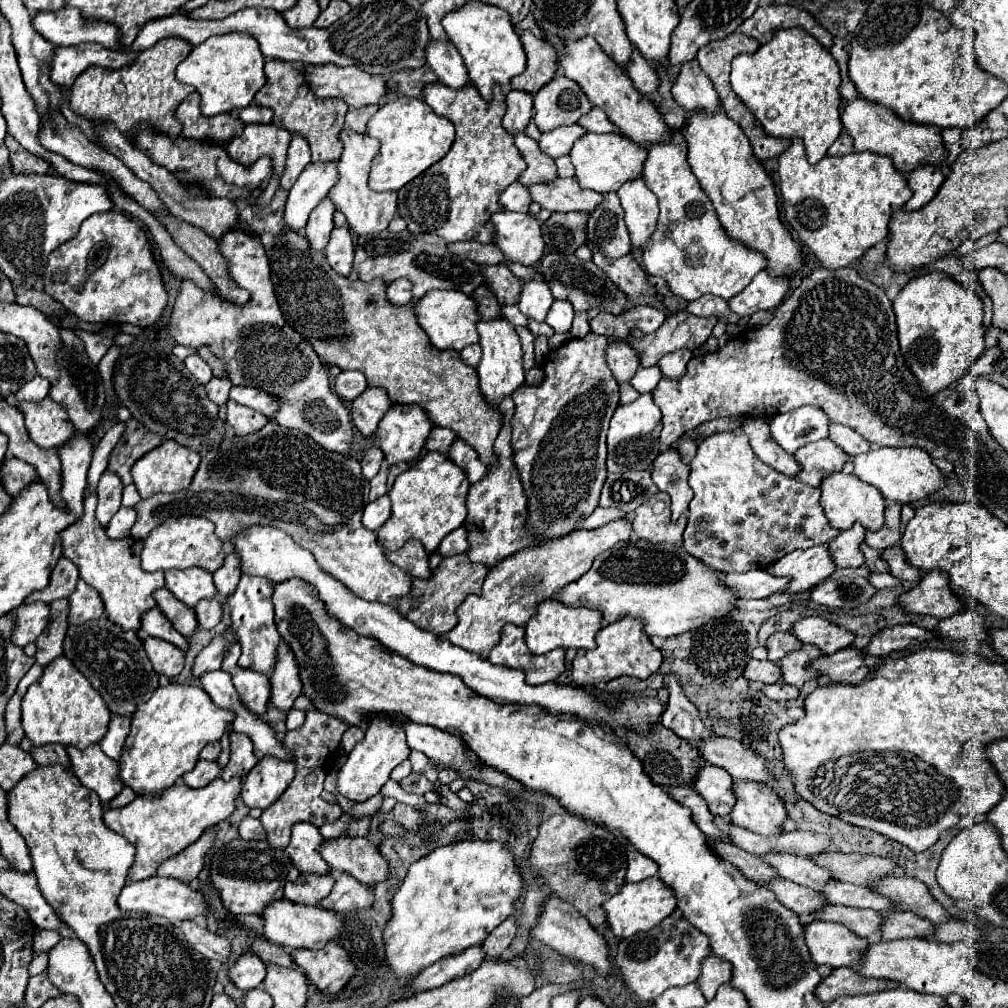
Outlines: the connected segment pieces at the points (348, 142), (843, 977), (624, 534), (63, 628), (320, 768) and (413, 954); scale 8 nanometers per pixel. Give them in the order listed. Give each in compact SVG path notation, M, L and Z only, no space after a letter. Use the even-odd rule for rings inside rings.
M343 128L343 132L339 134L339 140L345 144L345 150L337 162L337 170L339 170L339 180L337 184L331 188L329 198L335 204L335 208L339 212L345 214L349 228L363 236L363 234L371 234L371 232L381 232L387 228L389 220L395 216L397 210L397 194L395 192L375 192L367 186L367 176L369 176L369 168L371 168L371 160L379 150L379 140L367 136L367 134L359 134L353 132L349 128Z
M837 968L819 982L815 996L819 998L819 1002L827 1004L843 994L869 994L869 992L881 992L881 990L889 990L897 986L899 984L891 980L867 978L853 968Z
M615 518L597 530L575 530L567 536L559 536L559 540L547 540L547 544L539 544L539 548L531 546L515 552L489 570L481 594L471 594L465 598L465 602L461 602L457 608L457 626L439 638L449 640L459 648L467 648L477 656L487 656L499 642L499 634L505 624L513 622L517 626L525 626L535 614L539 602L551 598L555 590L583 576L601 552L609 550L619 540L629 540L631 532L631 518Z
M55 600L55 604L51 604L51 622L47 626L47 630L39 636L37 644L37 654L35 654L35 662L41 666L47 666L51 660L55 660L57 656L63 654L63 640L65 640L65 632L67 632L67 616L69 616L71 606L67 604L67 600Z
M307 710L305 724L299 730L291 730L285 734L283 744L285 744L285 748L289 748L295 754L297 774L295 774L293 782L289 784L289 788L281 794L281 798L275 804L271 804L259 818L263 824L265 836L267 836L265 840L271 842L271 848L285 848L289 844L291 826L297 822L311 822L311 824L319 826L321 822L323 824L335 822L341 816L341 812L343 812L341 806L323 800L321 792L323 792L325 776L333 766L341 736L347 728L349 728L349 724L335 718L335 716L327 716L323 712L317 712L317 710Z
M455 842L411 864L401 888L391 900L393 914L383 930L383 962L391 974L411 978L425 970L413 978L405 996L439 988L479 968L485 958L479 944L513 912L521 886L523 880L513 854L499 842ZM445 956L447 960L441 960Z

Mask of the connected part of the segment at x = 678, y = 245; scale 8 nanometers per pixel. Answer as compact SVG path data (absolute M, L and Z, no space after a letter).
M673 132L671 142L653 144L645 162L643 178L659 198L657 228L643 246L643 264L647 274L661 276L673 294L685 300L697 300L705 294L731 300L739 294L757 272L767 266L767 258L739 240L727 236L717 220L709 196L687 162L687 142L681 132Z

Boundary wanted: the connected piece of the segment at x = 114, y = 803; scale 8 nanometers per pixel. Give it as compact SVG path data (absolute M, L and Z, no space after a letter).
M123 788L119 796L115 796L107 806L109 808L121 808L121 806L127 806L131 800L135 800L135 792L131 792L131 788Z

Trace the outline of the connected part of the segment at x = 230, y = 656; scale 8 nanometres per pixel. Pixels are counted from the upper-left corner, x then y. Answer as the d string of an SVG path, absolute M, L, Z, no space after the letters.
M235 642L227 648L223 670L233 676L233 686L237 688L243 704L251 712L263 714L271 694L269 676L263 676L263 672L251 672L251 668L239 666L239 656L241 656L241 648L239 648L239 642Z

